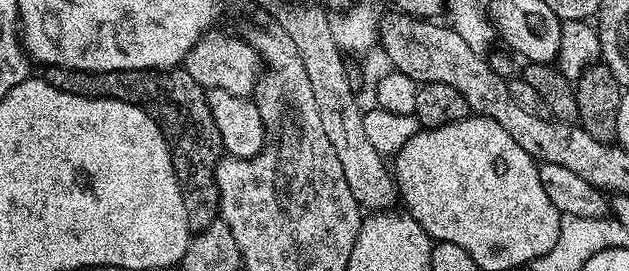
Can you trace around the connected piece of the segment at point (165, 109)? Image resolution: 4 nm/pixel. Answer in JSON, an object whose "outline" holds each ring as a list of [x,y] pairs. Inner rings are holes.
{"outline":[[[48,66],[45,77],[53,88],[61,92],[69,92],[73,96],[85,96],[86,98],[116,98],[122,102],[128,102],[139,106],[148,114],[154,122],[158,122],[163,129],[163,135],[167,141],[167,147],[173,160],[173,168],[177,174],[177,184],[181,188],[181,200],[185,200],[185,220],[189,220],[189,228],[192,232],[198,232],[209,228],[219,218],[219,193],[217,192],[217,180],[215,169],[219,159],[224,157],[221,132],[217,132],[217,123],[213,120],[213,112],[209,112],[207,103],[207,91],[189,72],[182,68],[170,70],[74,70],[64,66]]]}

